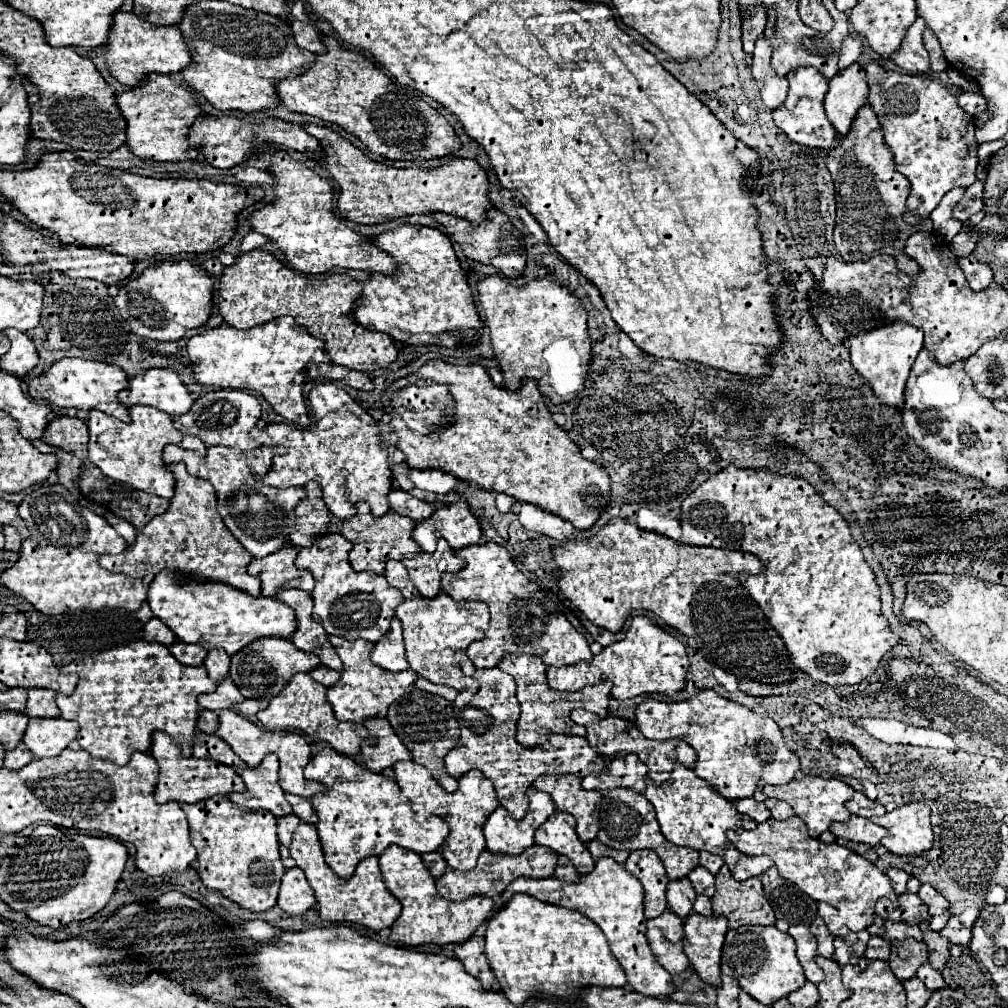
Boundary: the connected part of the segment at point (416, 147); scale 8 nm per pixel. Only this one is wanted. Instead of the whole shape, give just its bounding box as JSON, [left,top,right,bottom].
[276,35,460,161]

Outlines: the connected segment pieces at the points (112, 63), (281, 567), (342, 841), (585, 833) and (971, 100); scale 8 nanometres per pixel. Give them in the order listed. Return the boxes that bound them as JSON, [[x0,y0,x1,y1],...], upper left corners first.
[[104,11,190,87],[248,541,314,597],[304,747,448,877],[548,775,602,843],[956,91,986,117]]

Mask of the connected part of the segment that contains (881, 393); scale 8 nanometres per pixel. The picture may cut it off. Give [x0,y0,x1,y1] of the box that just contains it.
[850,323,924,411]

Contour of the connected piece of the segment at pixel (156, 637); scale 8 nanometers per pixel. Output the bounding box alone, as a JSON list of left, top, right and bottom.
[144,617,176,645]

